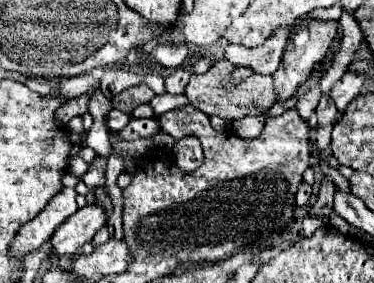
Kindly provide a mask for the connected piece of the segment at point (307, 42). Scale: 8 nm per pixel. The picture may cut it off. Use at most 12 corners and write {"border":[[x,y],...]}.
{"border":[[337,21],[297,29],[273,73],[277,101],[291,99],[323,61]]}

